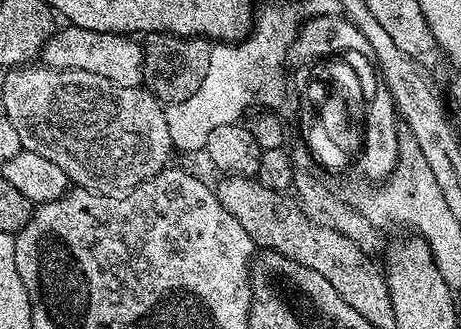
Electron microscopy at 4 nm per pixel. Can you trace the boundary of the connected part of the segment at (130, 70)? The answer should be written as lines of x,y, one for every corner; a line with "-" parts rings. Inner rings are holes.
63,25
48,40
46,54
55,55
54,66
64,71
88,71
113,81
113,85
137,87
143,82
143,45
130,34
94,32
72,25
-
65,26
65,27
63,27

